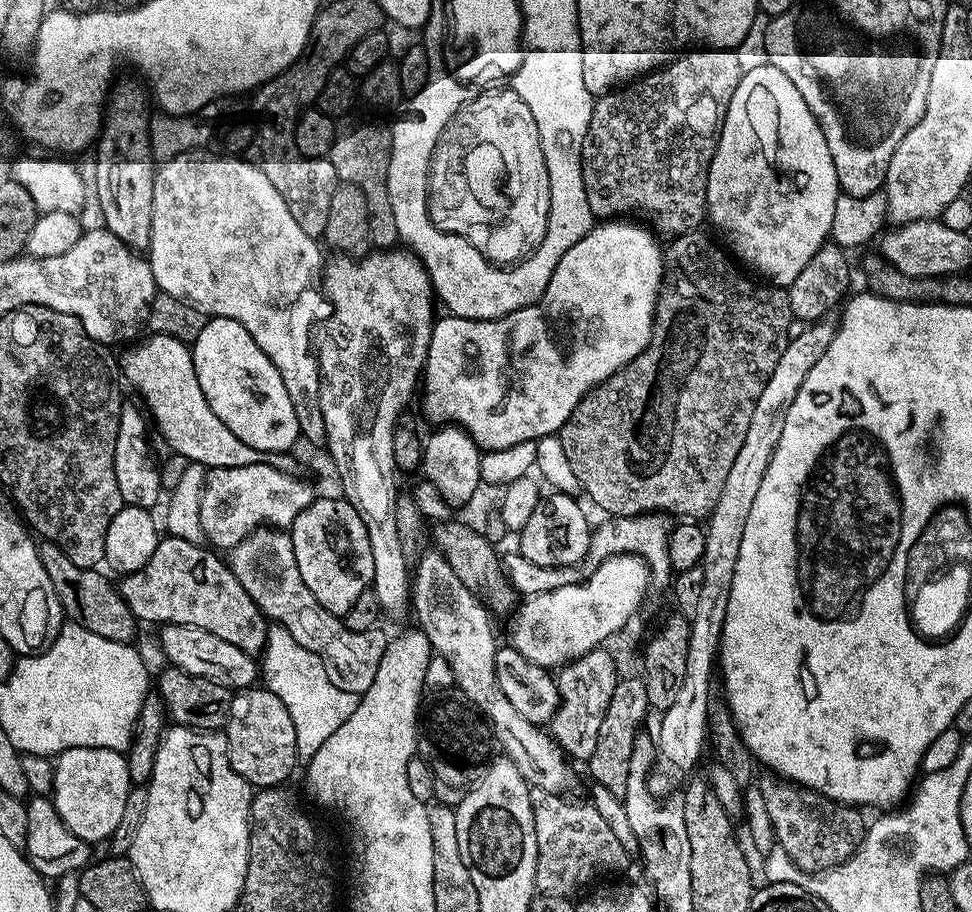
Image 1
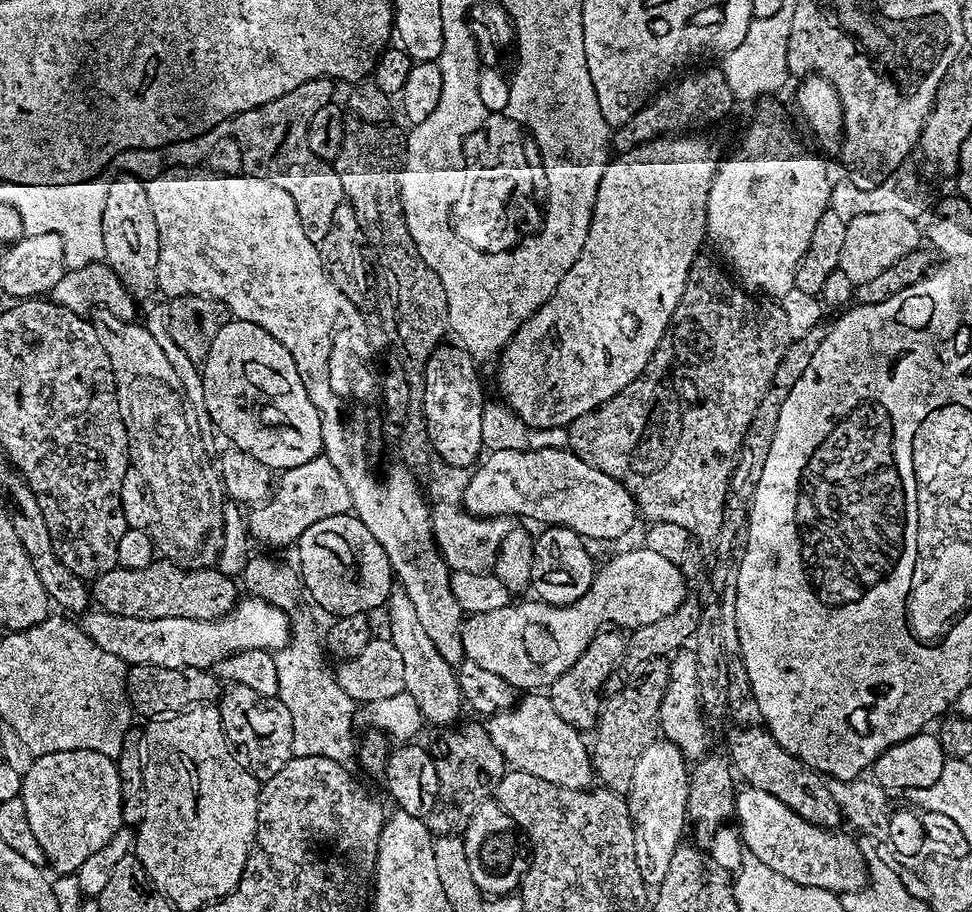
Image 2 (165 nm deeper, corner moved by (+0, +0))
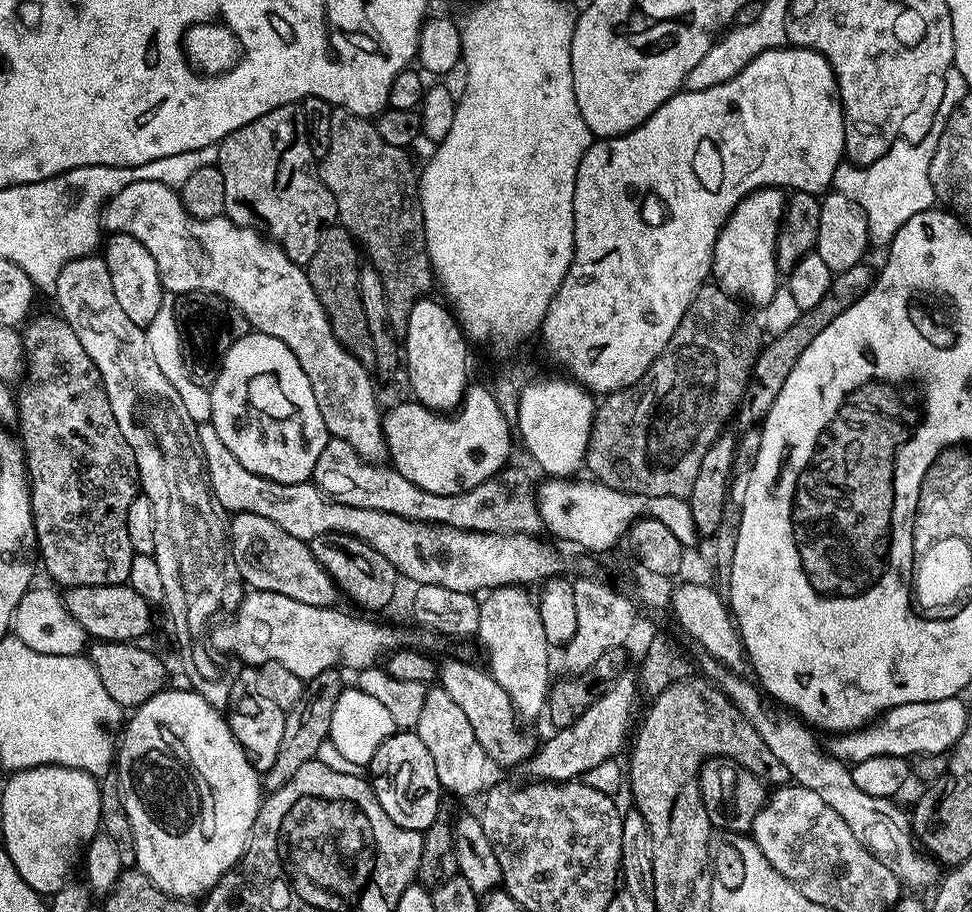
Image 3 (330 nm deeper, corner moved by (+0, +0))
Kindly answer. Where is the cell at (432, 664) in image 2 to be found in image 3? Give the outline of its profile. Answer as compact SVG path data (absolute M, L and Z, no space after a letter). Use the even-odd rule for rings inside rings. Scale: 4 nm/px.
M428 688L426 702L422 702L422 714L418 714L414 730L418 738L422 738L426 750L430 750L430 758L434 758L434 770L438 770L438 782L445 793L472 796L475 792L485 791L489 783L488 755L482 750L478 738L474 738L474 730L470 727L465 712L450 699L450 694L446 694L444 688Z

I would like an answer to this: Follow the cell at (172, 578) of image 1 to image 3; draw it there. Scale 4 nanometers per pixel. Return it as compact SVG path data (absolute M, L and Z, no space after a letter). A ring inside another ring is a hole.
M130 585L78 586L62 592L68 613L96 642L140 642L152 624L152 612L148 600ZM152 611L152 612L151 612Z

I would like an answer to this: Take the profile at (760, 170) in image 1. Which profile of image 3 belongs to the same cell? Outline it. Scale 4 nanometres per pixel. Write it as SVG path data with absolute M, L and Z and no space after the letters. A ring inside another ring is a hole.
M759 188L738 202L730 218L720 227L712 255L711 279L728 296L765 306L774 298L778 285L776 240L786 215L786 192L783 188Z

